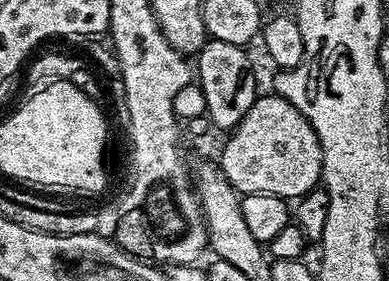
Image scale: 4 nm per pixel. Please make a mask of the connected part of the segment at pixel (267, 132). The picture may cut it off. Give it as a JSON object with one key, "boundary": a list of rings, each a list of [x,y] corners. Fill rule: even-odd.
{"boundary":[[[275,93],[261,94],[250,105],[246,117],[230,132],[220,151],[218,166],[228,183],[241,196],[270,193],[299,201],[321,182],[322,149],[310,121]]]}

